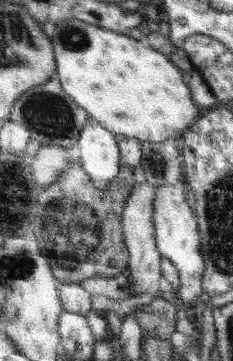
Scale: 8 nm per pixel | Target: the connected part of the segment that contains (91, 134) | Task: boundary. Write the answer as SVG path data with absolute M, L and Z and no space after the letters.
M89 118L73 145L80 166L94 180L94 187L108 190L109 183L123 166L117 136L101 123Z

